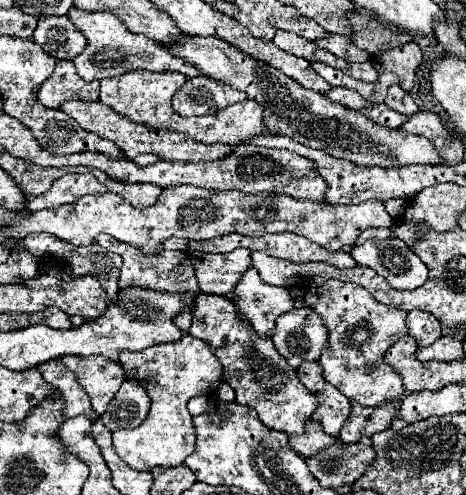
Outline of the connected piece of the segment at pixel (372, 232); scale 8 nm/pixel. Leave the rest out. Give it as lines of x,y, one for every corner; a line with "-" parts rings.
371,228
363,231
363,234
355,240
355,244
363,244
365,240
386,240
387,238
389,238
389,230

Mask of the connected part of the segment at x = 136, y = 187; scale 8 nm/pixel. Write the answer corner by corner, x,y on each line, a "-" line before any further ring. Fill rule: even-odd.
77,166
77,168
73,168
73,172
91,172
109,192
123,196
123,200
127,200
135,208
147,208
147,206
155,204
155,200
159,198
161,190
163,190
155,184
123,184
123,182
113,180
105,172
95,170
95,168
87,168
87,166

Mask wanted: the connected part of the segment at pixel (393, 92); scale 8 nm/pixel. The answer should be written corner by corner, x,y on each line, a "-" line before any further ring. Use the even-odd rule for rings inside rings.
391,86
391,88
389,88
389,94
387,94
387,98
385,98
385,104
387,104
389,108
393,108
395,112
407,114
407,116
411,116
411,114
415,114
415,112
419,110
417,104
413,102
413,98
411,98
405,90
401,90
399,86

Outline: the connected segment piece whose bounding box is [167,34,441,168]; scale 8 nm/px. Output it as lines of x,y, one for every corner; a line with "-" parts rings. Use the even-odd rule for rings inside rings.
189,36
183,44
175,44
175,48
167,48
175,52
175,56
187,60
187,64
199,68
201,76
215,78
215,82
223,82
235,90
247,92
247,98
259,102
263,108
263,124
271,134
289,136
309,148
323,150
335,158
345,158
359,166
379,166
379,168
401,168
411,164
441,164
441,158
435,146
423,136
405,134
399,130
387,130
367,116
361,116
355,110
343,108
341,104
331,104
323,94
303,88
297,80
283,76
279,68
271,68
269,64
257,64
255,58
239,52
233,44
219,40
217,36

